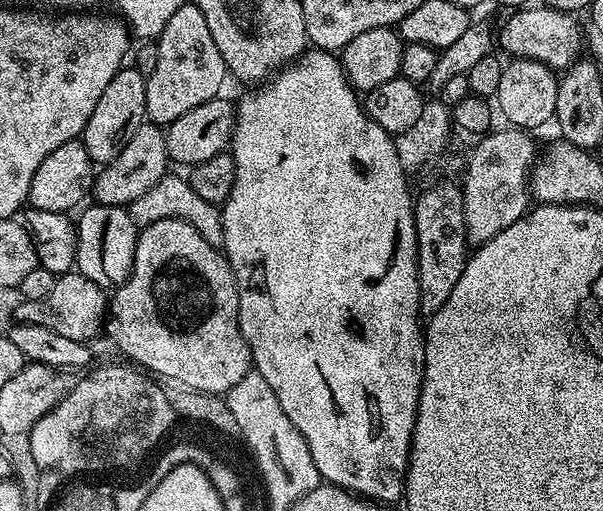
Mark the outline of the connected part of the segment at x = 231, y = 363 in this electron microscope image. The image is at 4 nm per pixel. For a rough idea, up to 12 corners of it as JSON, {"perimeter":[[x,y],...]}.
{"perimeter":[[186,219],[140,228],[113,292],[146,372],[224,396],[253,367],[231,265]]}

